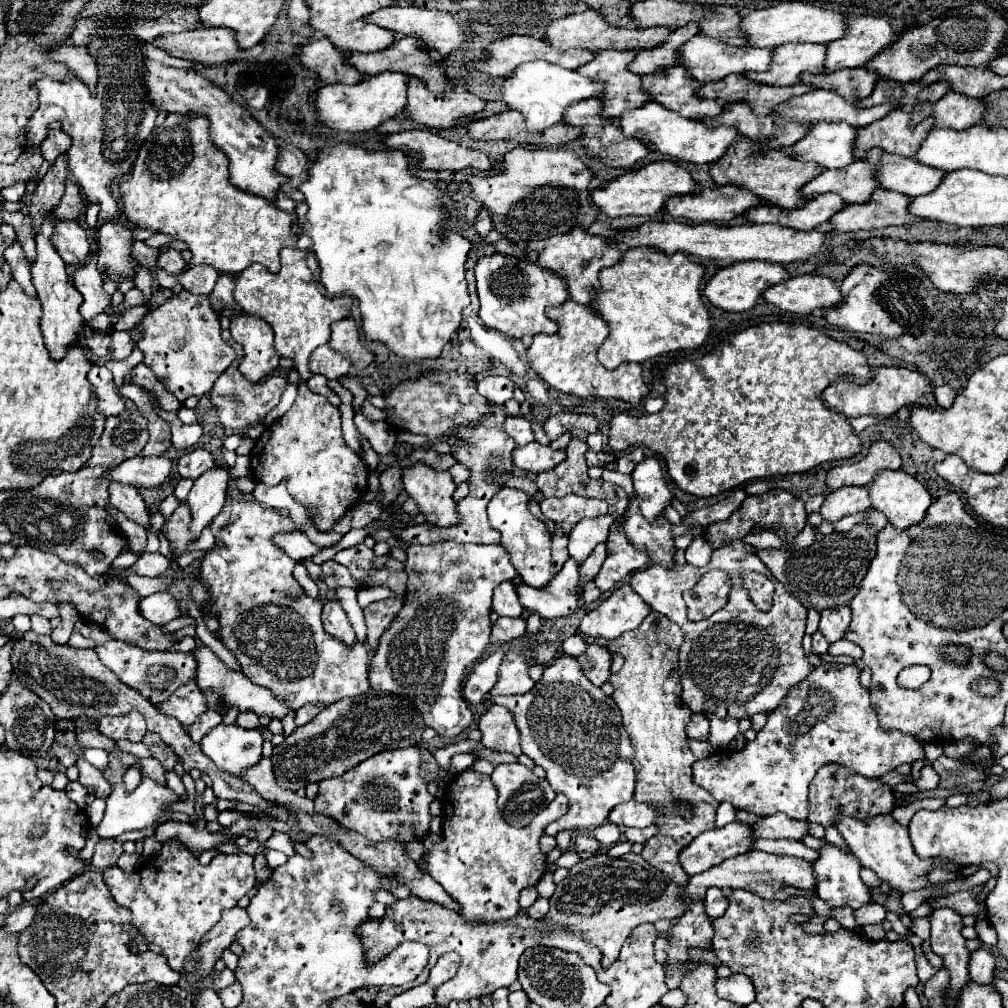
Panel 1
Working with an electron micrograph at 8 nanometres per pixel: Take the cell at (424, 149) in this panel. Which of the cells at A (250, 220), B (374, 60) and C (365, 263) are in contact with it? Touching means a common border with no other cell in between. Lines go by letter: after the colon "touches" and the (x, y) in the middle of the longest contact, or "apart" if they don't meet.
A: apart
B: apart
C: touches (405, 150)

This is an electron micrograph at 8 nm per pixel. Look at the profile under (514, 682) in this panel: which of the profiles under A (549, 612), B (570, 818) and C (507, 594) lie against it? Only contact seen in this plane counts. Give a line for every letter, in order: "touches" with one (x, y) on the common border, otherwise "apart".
A: apart
B: touches (512, 694)
C: apart

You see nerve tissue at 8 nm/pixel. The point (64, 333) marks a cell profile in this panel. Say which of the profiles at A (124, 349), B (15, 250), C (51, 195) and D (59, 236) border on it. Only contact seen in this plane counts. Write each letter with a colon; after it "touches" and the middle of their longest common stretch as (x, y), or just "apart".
A: apart
B: touches (31, 280)
C: touches (42, 222)
D: touches (54, 245)

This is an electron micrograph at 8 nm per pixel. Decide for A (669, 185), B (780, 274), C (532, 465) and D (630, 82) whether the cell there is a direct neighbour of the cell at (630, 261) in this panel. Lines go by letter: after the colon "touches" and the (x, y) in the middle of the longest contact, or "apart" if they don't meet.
A: apart
B: touches (704, 296)
C: apart
D: apart

